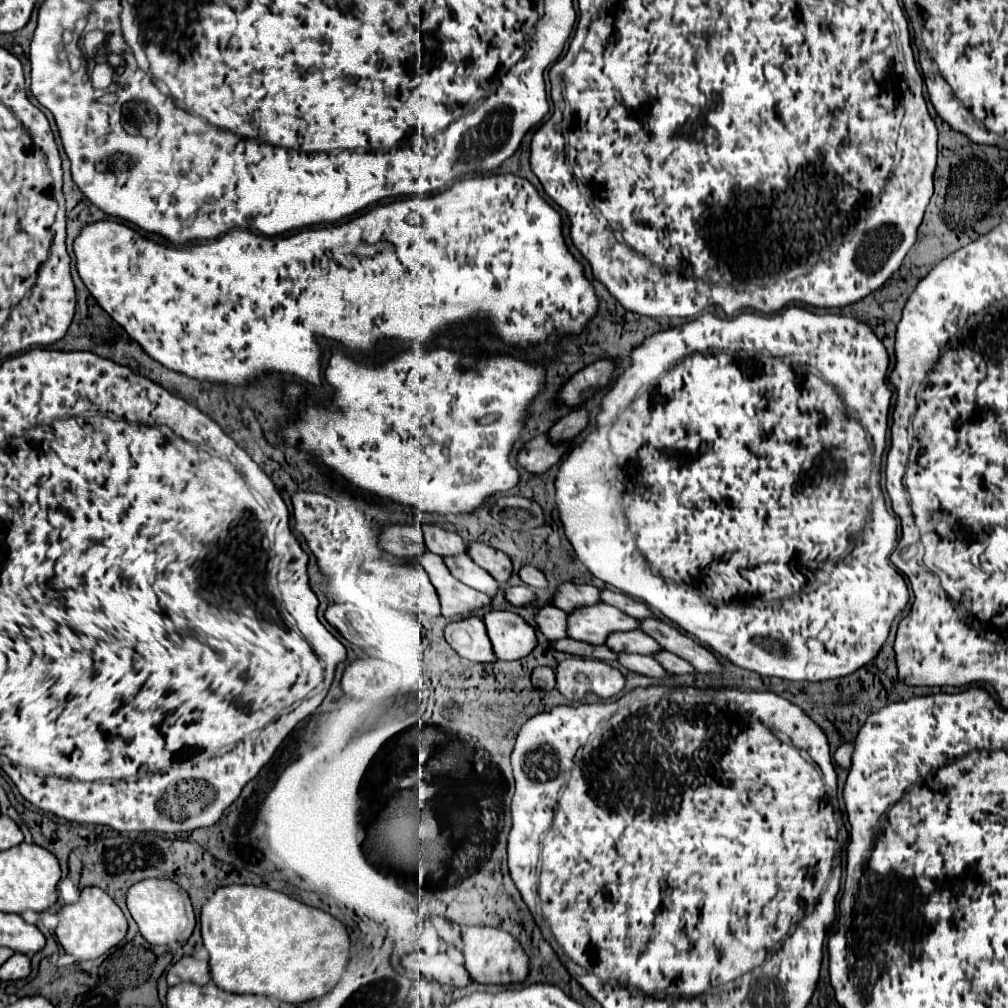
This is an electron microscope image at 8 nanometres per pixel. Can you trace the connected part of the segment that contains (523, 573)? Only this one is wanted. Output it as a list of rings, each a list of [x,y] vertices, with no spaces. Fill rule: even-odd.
[[[523,566],[523,568],[519,570],[519,576],[521,576],[521,580],[523,580],[525,584],[529,584],[529,586],[533,586],[533,588],[547,588],[547,586],[549,586],[545,574],[543,574],[541,570],[537,570],[535,566]]]

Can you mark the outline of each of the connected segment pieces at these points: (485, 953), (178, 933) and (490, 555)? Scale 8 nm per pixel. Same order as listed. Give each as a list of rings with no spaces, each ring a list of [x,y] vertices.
[[[463,928],[463,958],[471,978],[481,984],[519,984],[529,976],[529,956],[509,932],[499,928]]]
[[[149,878],[141,880],[139,884],[133,884],[127,892],[127,908],[133,920],[137,922],[141,936],[147,938],[153,946],[189,940],[189,936],[195,930],[195,912],[191,908],[191,900],[187,892],[173,880]]]
[[[469,542],[467,554],[473,558],[475,564],[485,568],[501,584],[507,584],[509,578],[513,576],[513,562],[501,550],[495,550],[495,548],[491,548],[487,544],[479,544],[479,542]]]

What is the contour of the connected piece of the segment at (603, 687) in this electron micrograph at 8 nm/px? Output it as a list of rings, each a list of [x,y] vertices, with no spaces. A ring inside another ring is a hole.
[[[567,658],[555,672],[557,690],[571,702],[583,702],[589,694],[607,700],[625,688],[625,676],[603,660]]]

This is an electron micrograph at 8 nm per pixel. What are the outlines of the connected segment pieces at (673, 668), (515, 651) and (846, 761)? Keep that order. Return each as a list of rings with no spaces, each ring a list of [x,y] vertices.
[[[661,650],[661,652],[655,654],[655,658],[667,668],[667,672],[673,672],[673,674],[695,674],[697,672],[691,664],[687,664],[683,658],[675,656],[673,652]]]
[[[491,610],[483,620],[499,660],[521,660],[537,646],[537,630],[511,610]]]
[[[841,744],[835,752],[835,764],[839,768],[849,768],[851,766],[851,754],[853,754],[853,744]]]

